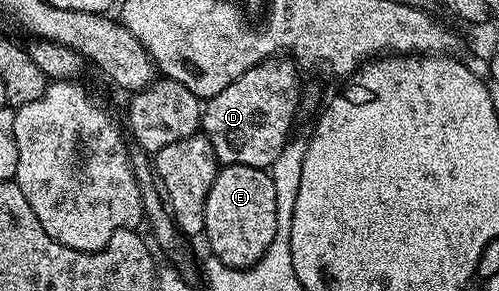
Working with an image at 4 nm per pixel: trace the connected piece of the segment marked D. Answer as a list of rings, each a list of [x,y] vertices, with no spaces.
[[[275,57],[266,59],[260,65],[248,69],[248,73],[240,73],[228,89],[216,93],[216,97],[205,100],[202,108],[201,134],[212,145],[219,164],[248,165],[269,169],[280,157],[284,145],[292,137],[290,129],[294,125],[294,118],[300,115],[300,86],[298,87],[299,68],[293,58]]]

